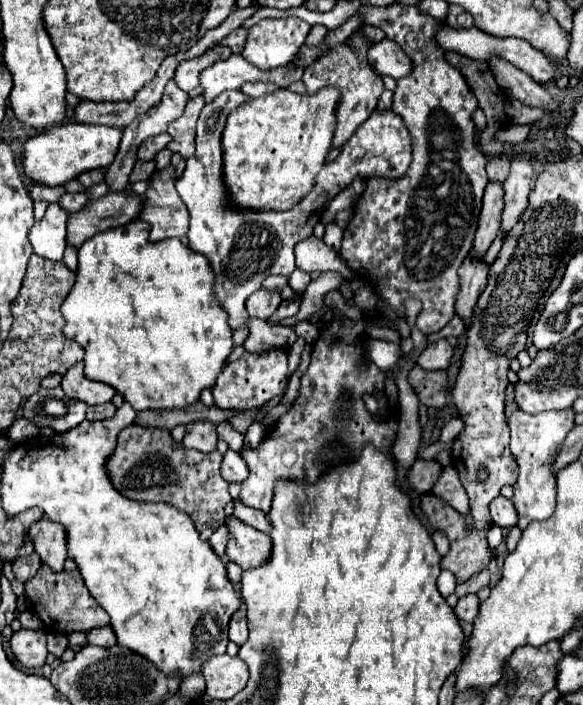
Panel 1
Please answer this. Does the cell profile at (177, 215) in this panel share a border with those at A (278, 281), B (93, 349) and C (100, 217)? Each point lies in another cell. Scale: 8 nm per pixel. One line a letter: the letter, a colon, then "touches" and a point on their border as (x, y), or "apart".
A: apart
B: touches (161, 239)
C: touches (141, 207)

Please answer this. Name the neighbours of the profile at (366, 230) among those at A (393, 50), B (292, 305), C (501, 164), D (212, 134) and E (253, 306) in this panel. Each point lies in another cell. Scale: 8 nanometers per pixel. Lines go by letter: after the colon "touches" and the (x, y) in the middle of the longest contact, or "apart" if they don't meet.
A: touches (405, 53)
B: apart
C: touches (486, 171)
D: touches (411, 149)
E: apart

